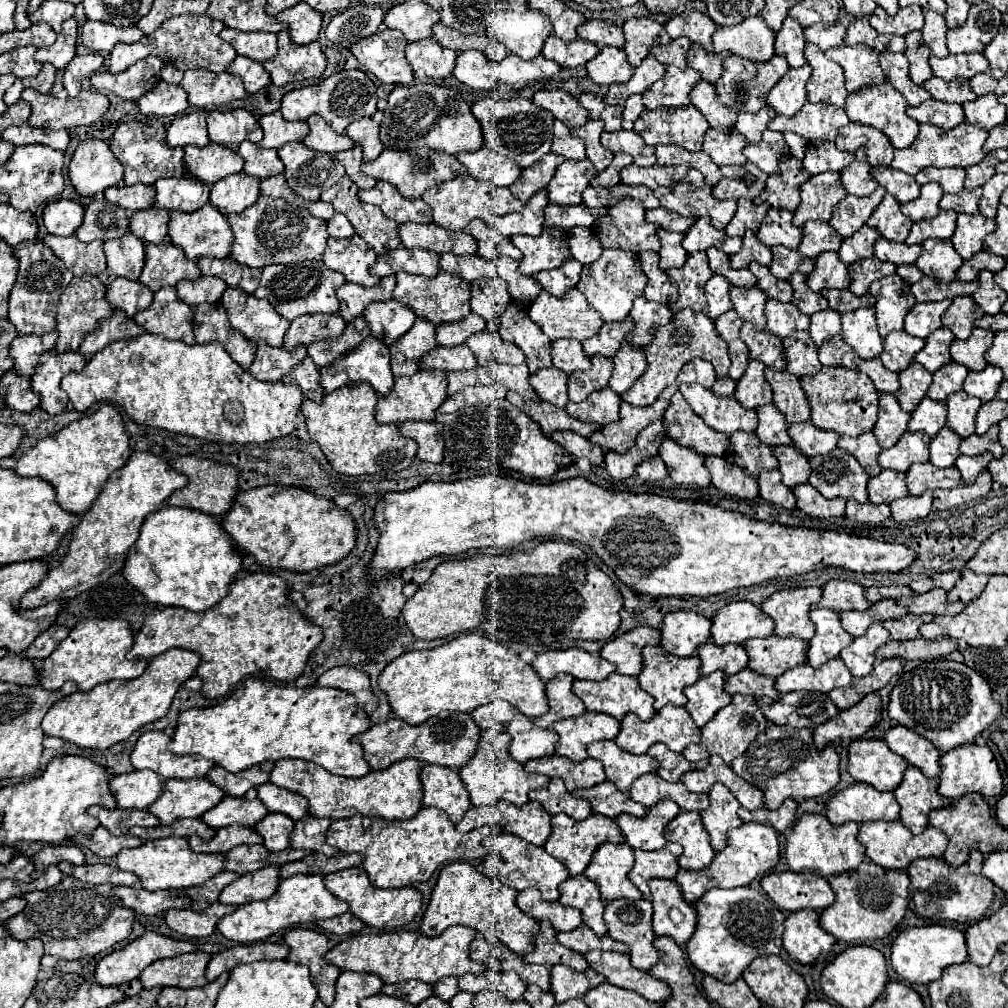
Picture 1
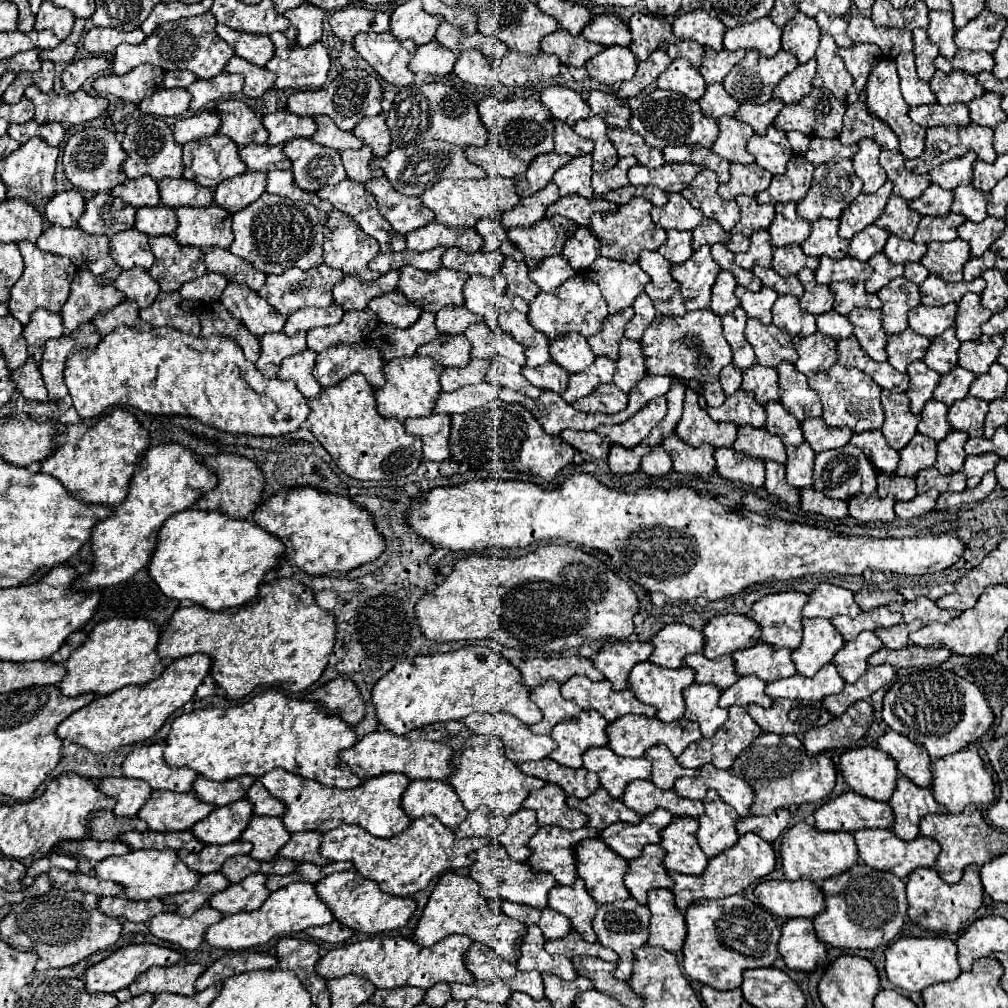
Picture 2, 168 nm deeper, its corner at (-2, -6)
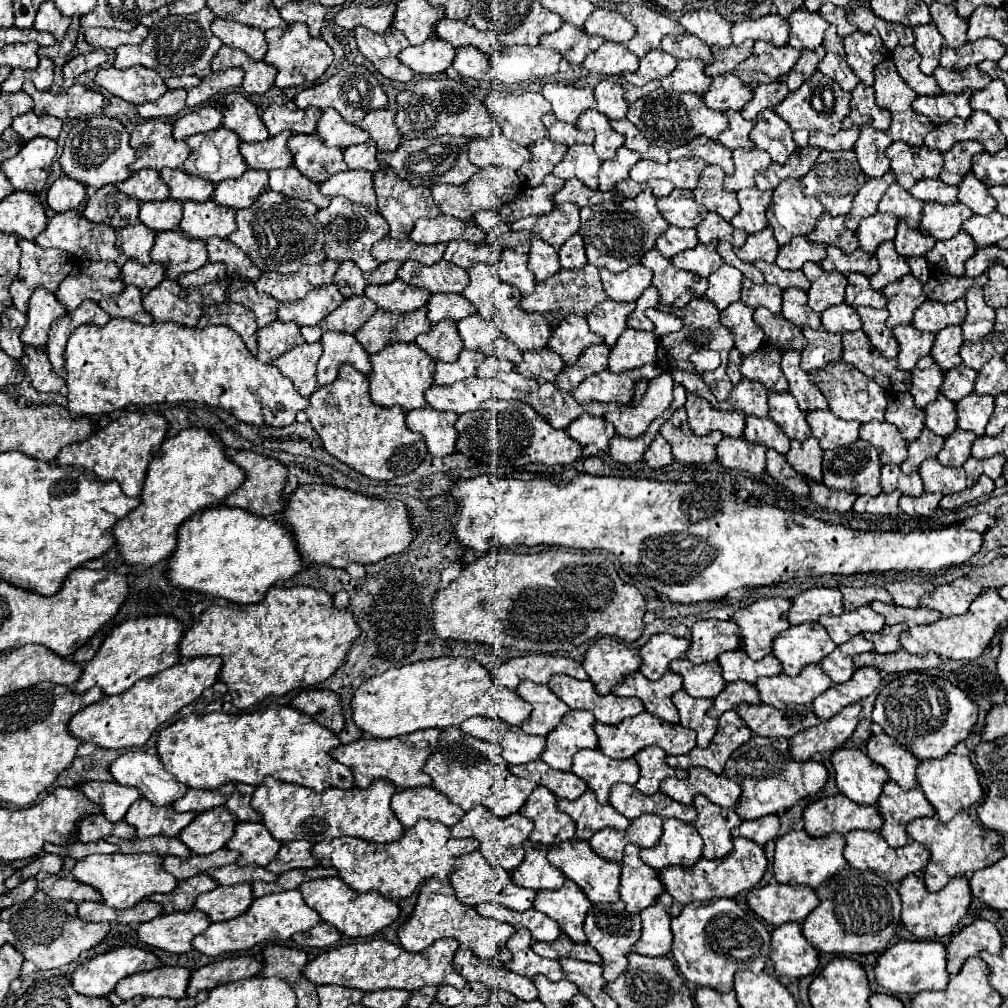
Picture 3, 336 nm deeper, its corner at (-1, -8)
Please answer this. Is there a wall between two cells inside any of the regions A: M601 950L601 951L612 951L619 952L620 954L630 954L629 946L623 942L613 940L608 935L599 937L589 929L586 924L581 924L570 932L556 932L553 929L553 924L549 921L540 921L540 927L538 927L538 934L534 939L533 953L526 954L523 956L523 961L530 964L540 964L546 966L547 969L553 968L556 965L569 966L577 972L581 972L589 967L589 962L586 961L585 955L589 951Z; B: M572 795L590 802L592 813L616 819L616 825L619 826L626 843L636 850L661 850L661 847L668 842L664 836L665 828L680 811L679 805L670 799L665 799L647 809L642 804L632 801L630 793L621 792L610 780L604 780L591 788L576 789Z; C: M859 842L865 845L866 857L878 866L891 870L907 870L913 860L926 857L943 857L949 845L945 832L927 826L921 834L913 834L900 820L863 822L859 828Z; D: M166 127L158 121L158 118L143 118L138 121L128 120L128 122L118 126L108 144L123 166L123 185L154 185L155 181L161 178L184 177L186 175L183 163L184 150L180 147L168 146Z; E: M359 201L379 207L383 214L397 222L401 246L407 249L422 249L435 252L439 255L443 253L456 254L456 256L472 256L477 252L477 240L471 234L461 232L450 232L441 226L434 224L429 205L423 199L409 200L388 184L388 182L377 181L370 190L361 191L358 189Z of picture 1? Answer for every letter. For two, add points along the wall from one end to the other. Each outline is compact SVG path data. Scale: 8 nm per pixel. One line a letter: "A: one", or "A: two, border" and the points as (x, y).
A: two, border (558, 932), (555, 937), (560, 943), (583, 955)
B: two, border (648, 809), (640, 817), (623, 812), (616, 819)
C: one
D: one
E: two, border (433, 222), (406, 222), (398, 225)

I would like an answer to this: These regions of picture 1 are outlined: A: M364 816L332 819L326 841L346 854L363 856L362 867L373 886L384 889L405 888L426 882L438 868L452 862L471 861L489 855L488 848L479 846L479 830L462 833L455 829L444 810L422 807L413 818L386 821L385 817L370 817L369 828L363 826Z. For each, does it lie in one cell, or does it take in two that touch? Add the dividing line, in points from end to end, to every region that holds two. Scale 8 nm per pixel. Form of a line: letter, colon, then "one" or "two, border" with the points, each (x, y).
A: one

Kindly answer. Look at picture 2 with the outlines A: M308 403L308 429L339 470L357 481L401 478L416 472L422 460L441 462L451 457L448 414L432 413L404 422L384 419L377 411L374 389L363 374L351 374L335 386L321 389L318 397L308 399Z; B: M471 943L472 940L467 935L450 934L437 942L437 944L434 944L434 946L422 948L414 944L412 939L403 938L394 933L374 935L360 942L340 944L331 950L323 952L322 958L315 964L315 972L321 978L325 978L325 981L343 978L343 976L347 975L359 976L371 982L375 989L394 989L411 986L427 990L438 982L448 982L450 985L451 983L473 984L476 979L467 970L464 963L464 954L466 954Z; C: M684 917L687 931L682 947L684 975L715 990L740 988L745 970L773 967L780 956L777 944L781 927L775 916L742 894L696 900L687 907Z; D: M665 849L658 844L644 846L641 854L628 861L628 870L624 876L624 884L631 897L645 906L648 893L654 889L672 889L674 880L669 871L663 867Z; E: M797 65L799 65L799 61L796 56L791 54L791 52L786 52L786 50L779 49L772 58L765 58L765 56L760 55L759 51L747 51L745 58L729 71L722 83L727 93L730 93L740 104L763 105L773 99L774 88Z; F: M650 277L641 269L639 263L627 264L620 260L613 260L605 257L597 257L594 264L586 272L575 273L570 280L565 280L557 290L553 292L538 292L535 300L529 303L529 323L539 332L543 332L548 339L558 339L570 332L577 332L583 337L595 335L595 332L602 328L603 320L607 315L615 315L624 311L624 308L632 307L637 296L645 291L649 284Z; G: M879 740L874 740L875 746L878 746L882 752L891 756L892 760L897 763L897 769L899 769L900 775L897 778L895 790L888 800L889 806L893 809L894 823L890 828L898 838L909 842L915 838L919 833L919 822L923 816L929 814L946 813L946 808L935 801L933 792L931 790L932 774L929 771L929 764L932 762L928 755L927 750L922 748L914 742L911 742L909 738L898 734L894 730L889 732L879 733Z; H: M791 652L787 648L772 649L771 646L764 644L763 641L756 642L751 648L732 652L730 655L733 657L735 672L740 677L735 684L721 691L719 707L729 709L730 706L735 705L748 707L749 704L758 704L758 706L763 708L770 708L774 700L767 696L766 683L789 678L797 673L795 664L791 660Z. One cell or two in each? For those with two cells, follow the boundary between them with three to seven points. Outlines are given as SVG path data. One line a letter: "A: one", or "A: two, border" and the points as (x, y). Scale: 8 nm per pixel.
A: two, border (404, 422), (403, 427), (405, 430), (416, 435), (421, 441), (423, 459)
B: one
C: one
D: one
E: one
F: two, border (585, 272), (598, 286), (609, 314)
G: two, border (900, 775), (904, 775), (918, 786), (929, 788)
H: two, border (740, 677), (755, 675), (766, 682)

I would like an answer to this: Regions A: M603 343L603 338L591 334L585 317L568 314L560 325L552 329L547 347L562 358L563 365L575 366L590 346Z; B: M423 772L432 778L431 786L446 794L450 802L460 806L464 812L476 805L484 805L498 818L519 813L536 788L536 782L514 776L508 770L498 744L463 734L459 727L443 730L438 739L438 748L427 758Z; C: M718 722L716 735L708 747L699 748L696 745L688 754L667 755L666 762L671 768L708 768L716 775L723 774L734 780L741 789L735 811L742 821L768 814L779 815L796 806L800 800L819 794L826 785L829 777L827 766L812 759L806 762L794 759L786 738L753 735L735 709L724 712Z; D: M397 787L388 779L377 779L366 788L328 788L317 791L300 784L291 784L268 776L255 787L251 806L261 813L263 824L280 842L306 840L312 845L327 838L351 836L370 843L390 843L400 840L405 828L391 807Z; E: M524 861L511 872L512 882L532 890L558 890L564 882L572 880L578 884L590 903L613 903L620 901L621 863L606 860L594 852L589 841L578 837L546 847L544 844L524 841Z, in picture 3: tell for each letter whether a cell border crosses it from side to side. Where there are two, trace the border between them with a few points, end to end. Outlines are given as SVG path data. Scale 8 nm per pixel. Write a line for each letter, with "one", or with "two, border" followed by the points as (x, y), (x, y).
A: one
B: one
C: two, border (752, 734), (729, 756), (724, 764), (723, 773)
D: one
E: two, border (549, 847), (546, 855), (547, 859), (566, 878)

